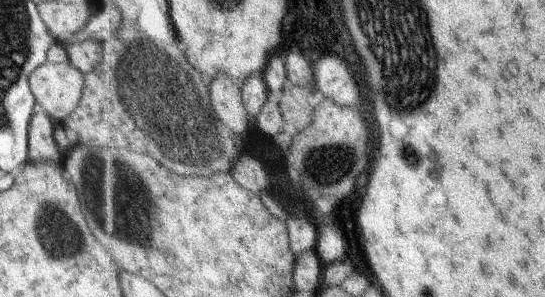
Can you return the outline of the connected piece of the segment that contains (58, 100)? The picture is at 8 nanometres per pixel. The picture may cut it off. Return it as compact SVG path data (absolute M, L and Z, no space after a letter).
M69 62L39 65L27 80L36 108L52 120L62 122L81 98L83 76Z

